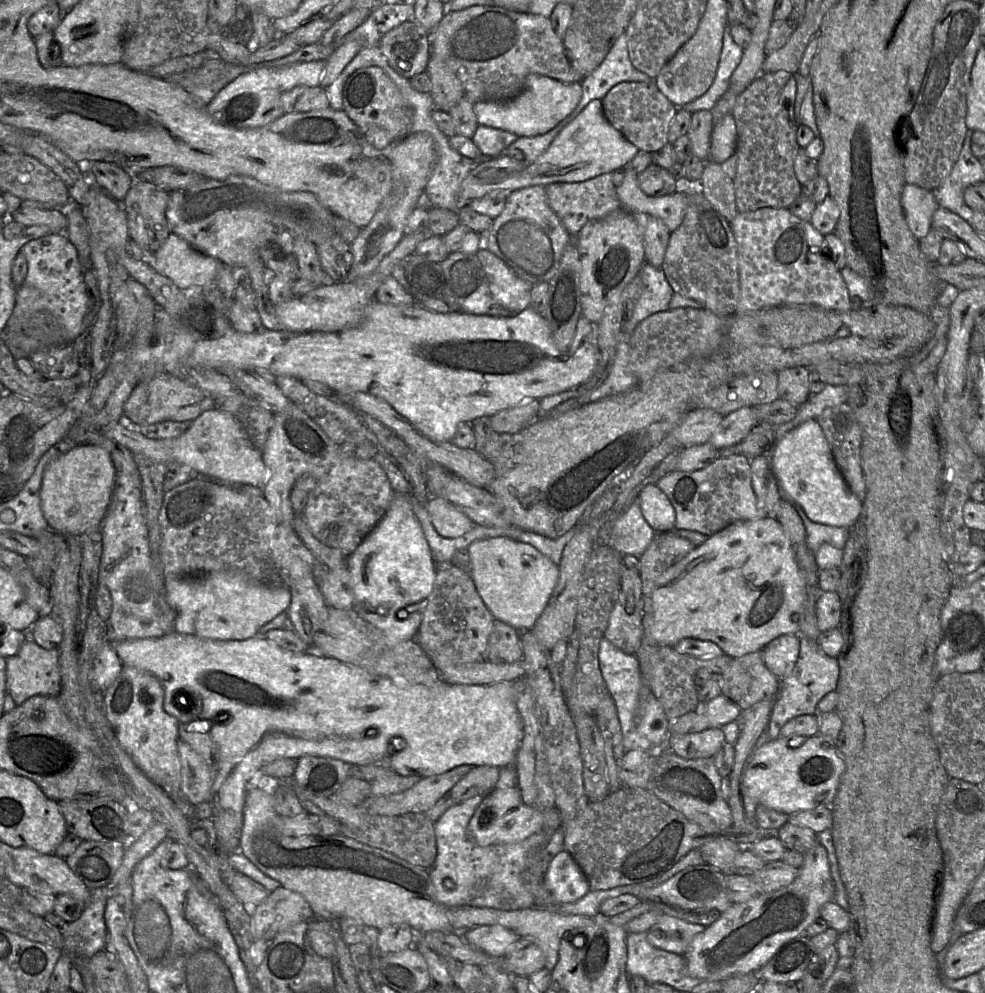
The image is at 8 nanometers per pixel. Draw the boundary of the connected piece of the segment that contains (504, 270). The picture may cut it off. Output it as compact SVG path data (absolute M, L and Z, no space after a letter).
M484 246L473 254L453 252L440 265L445 279L442 297L454 310L474 315L511 317L530 307L532 284L518 277Z

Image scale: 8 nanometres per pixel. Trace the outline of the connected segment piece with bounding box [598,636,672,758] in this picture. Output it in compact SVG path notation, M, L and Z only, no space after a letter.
M605 636L601 639L598 652L599 668L617 710L623 736L625 752L642 749L653 753L656 758L669 748L671 722L660 701L649 694L640 708L641 696L646 688L639 661L635 655L627 654L611 643Z

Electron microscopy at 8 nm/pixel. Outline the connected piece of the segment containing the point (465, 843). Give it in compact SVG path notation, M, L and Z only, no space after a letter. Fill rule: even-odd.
M476 795L457 803L434 823L437 856L428 870L432 881L432 898L447 908L466 906L470 901L475 907L491 907L506 911L534 907L533 896L525 888L521 873L531 850L547 842L553 833L540 831L519 842L485 847L477 845L468 834L468 824L486 796ZM447 878L455 882L455 890L445 888L444 880Z

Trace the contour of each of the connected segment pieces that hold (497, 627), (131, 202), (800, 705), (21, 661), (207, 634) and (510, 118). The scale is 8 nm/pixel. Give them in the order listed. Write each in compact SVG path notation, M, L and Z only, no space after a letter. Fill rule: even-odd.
M494 619L486 658L491 662L515 663L522 661L520 631L503 621Z
M133 176L133 184L122 204L127 215L130 239L147 253L155 254L164 244L171 232L166 218L168 200L169 193L167 191L160 189L151 183L147 183L142 180L135 180Z
M800 636L800 649L791 674L779 681L779 690L767 727L767 739L779 737L780 729L792 718L801 715L816 715L816 705L831 691L835 691L839 679L837 658L825 655L816 641Z
M26 640L17 654L6 658L6 693L19 706L28 698L41 696L58 696L61 690L61 674L59 668L59 650L46 650L32 640Z
M221 570L167 579L165 598L177 612L176 632L209 640L242 641L255 637L263 625L288 610L291 591L287 586L268 587L251 582L237 571Z
M536 73L529 74L523 90L507 101L486 100L474 103L479 125L501 129L519 136L537 136L557 126L578 105L582 96L580 82L563 83Z

